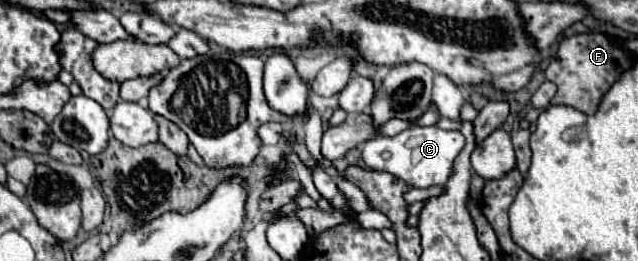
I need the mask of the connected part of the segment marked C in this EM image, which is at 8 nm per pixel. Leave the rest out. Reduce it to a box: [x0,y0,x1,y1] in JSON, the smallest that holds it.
[361,125,465,189]

